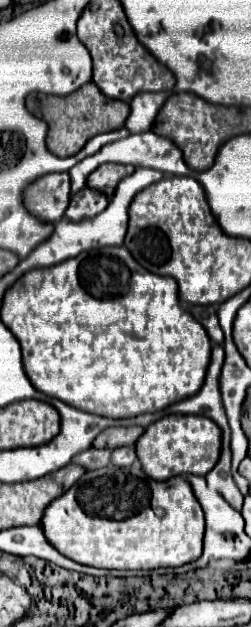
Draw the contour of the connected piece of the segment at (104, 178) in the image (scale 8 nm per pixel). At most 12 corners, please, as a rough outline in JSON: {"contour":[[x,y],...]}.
{"contour":[[102,164],[88,176],[88,186],[114,194],[134,166]]}

